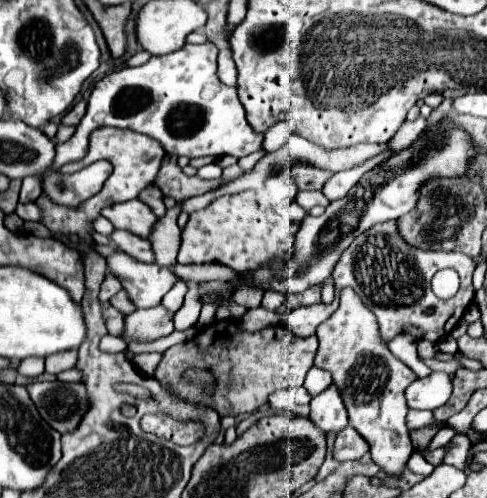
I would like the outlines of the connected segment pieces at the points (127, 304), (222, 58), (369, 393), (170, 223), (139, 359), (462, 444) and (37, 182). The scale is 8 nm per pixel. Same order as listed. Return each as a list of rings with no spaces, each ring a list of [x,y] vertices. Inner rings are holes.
[[[123,289],[114,295],[114,302],[110,303],[113,307],[119,309],[121,313],[125,313],[125,315],[135,311],[135,305],[131,303],[131,299],[127,299],[127,291],[123,291]]]
[[[223,47],[219,51],[219,69],[217,69],[217,75],[219,75],[221,83],[225,83],[229,87],[237,87],[237,69],[235,69],[235,63],[233,63],[229,47]]]
[[[353,289],[341,291],[339,309],[331,319],[317,327],[317,337],[319,349],[315,365],[331,371],[333,381],[341,387],[349,411],[349,423],[367,439],[373,461],[389,475],[399,475],[413,453],[409,429],[405,425],[409,411],[405,389],[417,379],[417,375],[379,339],[375,315],[363,305]]]
[[[177,203],[173,209],[169,209],[151,229],[149,241],[153,245],[157,263],[163,267],[173,267],[177,263],[177,251],[179,251],[179,235],[181,229],[177,227],[177,215],[181,211],[181,203]]]
[[[141,353],[141,355],[135,355],[133,365],[135,365],[143,375],[153,375],[159,359],[161,359],[159,353]]]
[[[457,433],[445,447],[445,461],[443,463],[449,463],[449,465],[455,465],[455,467],[463,469],[465,463],[467,463],[469,447],[471,447],[471,441],[465,435]]]
[[[25,177],[19,194],[20,203],[35,202],[41,195],[41,179],[39,177]]]

